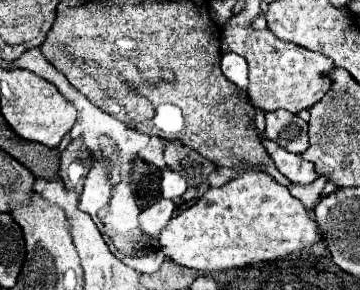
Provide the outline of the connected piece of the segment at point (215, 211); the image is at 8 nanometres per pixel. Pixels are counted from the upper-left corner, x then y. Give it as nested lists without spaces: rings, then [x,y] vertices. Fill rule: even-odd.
[[[239,166],[241,176],[227,182],[221,188],[209,188],[203,198],[197,200],[195,206],[181,210],[171,222],[161,230],[159,244],[167,258],[175,264],[195,268],[201,272],[215,272],[227,268],[241,268],[255,262],[279,260],[293,252],[309,252],[315,242],[321,240],[317,232],[317,224],[309,218],[305,206],[289,194],[289,190],[277,184],[269,174],[249,170],[249,166]]]

